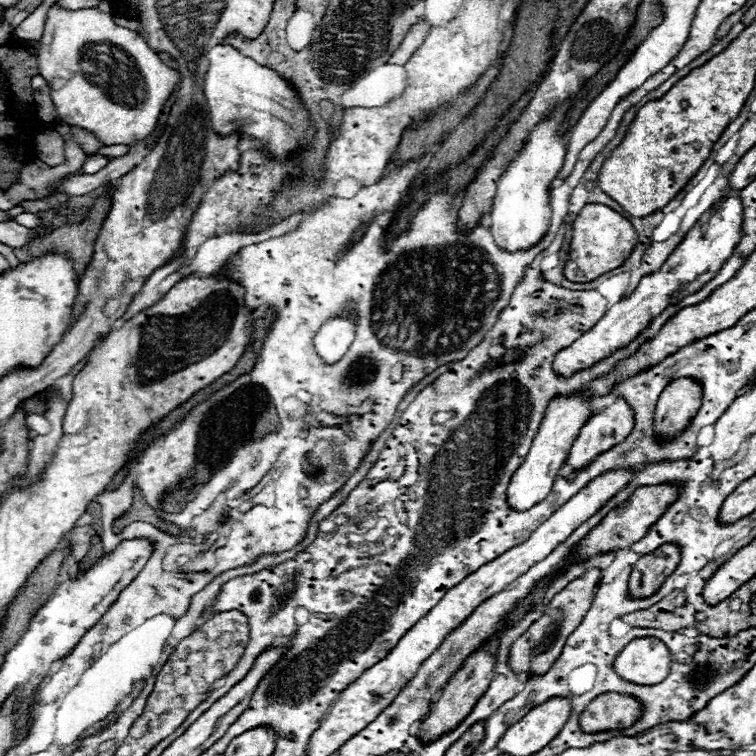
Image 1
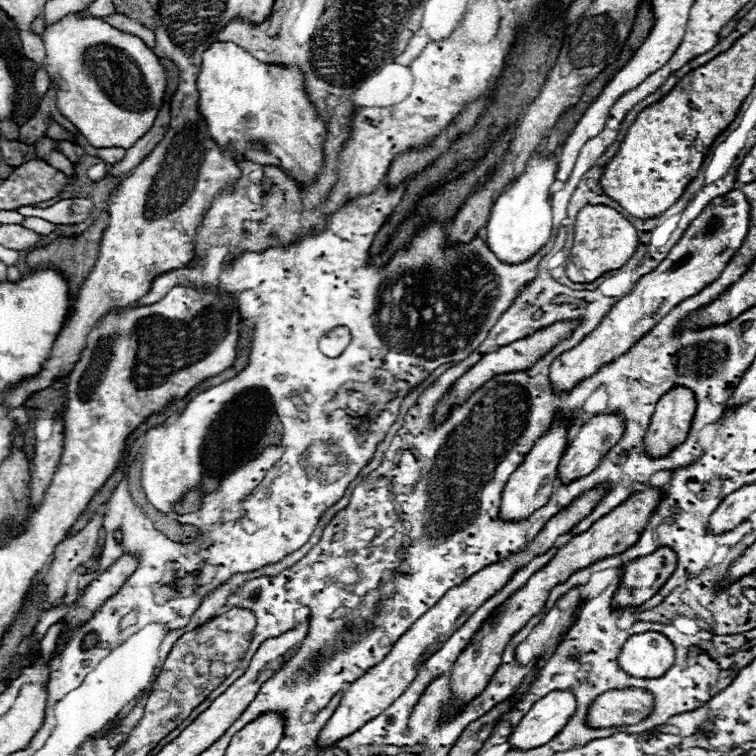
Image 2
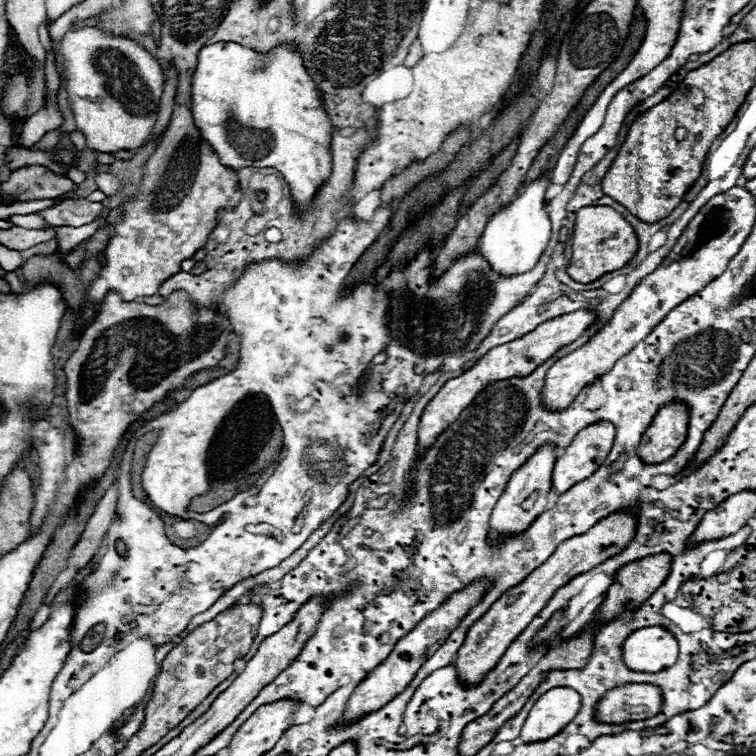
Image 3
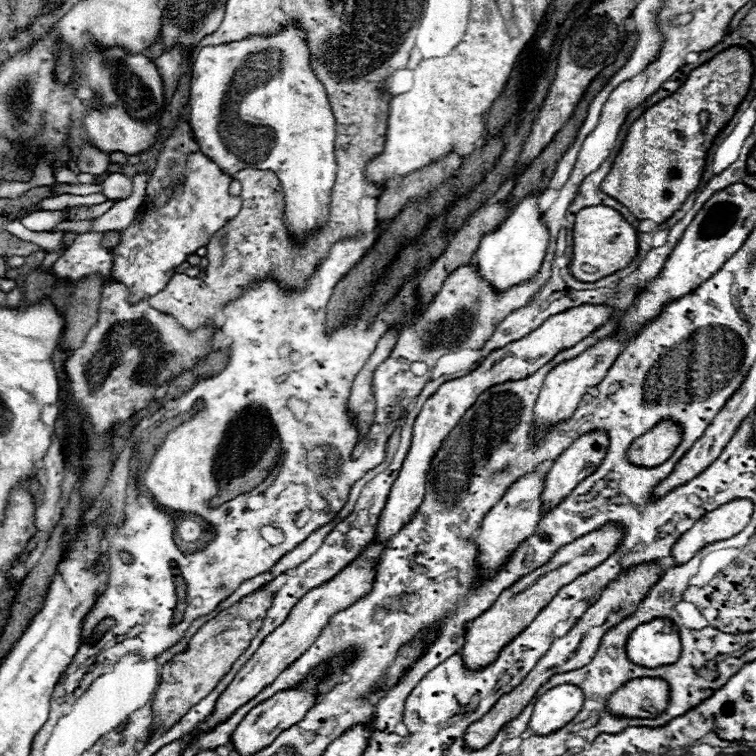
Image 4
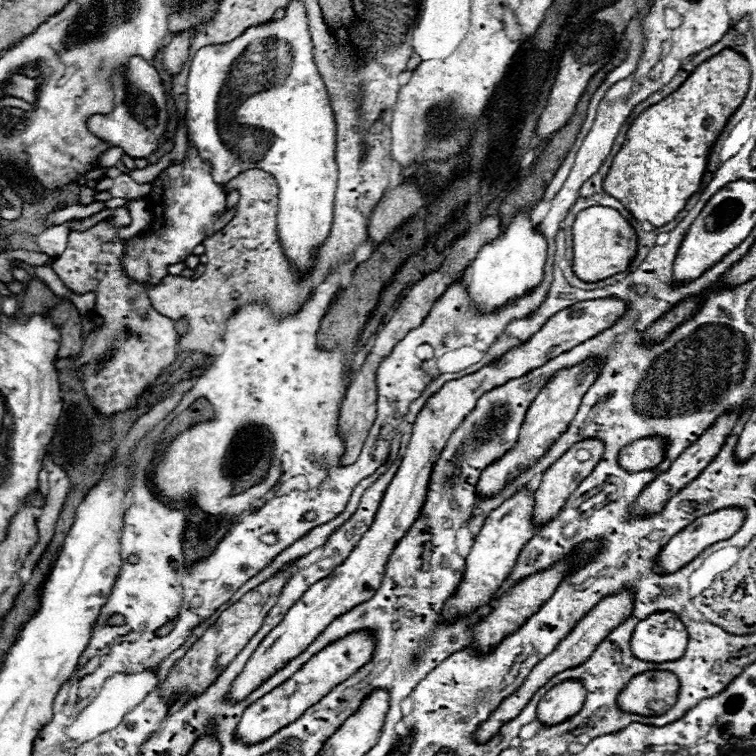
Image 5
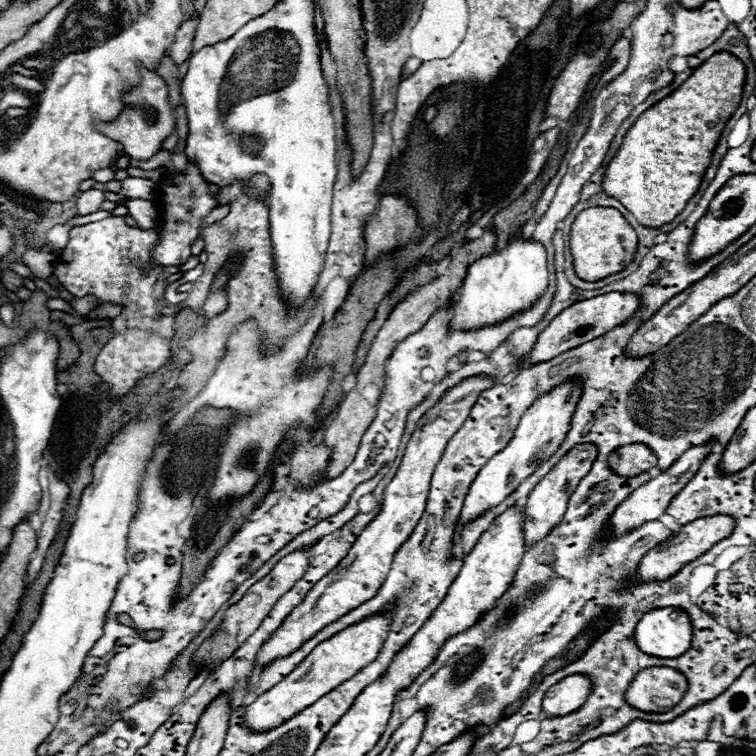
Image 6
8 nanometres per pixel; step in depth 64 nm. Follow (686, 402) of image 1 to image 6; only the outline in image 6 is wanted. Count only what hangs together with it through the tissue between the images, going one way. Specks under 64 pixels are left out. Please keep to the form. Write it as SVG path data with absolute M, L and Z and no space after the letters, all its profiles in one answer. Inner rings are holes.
M628 444L610 454L608 462L610 468L618 472L618 476L638 476L638 472L654 468L658 464L658 458L646 444Z

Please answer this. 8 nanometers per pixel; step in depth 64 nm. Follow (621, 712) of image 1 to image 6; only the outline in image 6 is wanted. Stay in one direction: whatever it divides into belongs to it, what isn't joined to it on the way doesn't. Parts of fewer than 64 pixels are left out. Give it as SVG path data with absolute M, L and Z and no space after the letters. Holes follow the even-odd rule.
M646 668L634 676L624 700L640 712L666 712L682 700L686 678L674 668Z

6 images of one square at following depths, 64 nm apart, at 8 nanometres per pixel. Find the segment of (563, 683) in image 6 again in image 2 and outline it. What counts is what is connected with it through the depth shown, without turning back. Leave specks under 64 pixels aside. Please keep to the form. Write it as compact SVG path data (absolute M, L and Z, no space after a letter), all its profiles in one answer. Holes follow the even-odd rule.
M550 692L512 730L508 744L514 750L532 750L550 742L576 712L576 698L572 692Z

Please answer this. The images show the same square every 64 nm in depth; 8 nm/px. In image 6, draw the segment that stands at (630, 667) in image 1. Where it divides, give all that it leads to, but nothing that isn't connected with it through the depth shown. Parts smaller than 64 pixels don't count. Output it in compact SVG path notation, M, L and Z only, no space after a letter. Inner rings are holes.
M656 608L646 612L636 624L636 646L656 658L682 656L692 642L688 616L678 608Z

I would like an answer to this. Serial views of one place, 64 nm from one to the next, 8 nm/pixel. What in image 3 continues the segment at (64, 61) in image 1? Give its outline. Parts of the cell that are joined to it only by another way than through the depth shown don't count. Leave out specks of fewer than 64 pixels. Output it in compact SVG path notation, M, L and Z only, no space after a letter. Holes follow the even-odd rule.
M94 26L70 28L60 44L66 102L78 132L86 136L88 148L98 152L136 150L156 124L158 104L164 90L164 72L158 60L136 40L112 36Z

